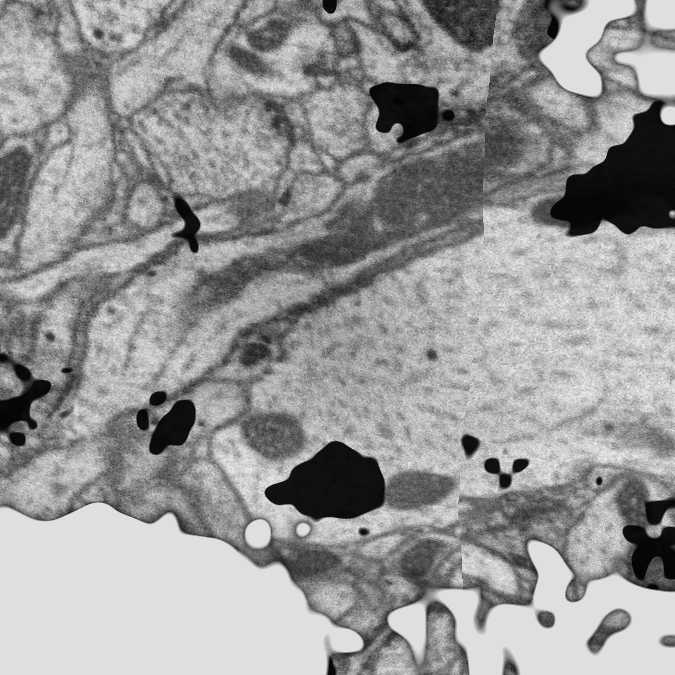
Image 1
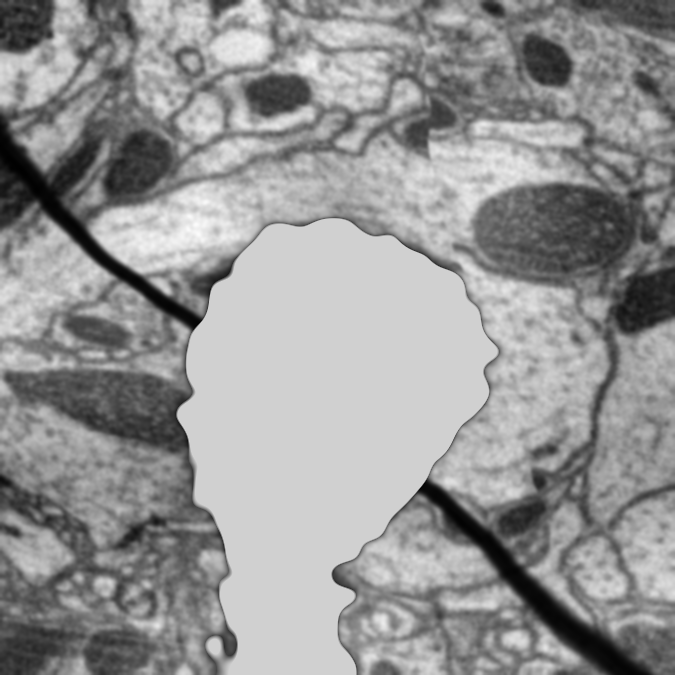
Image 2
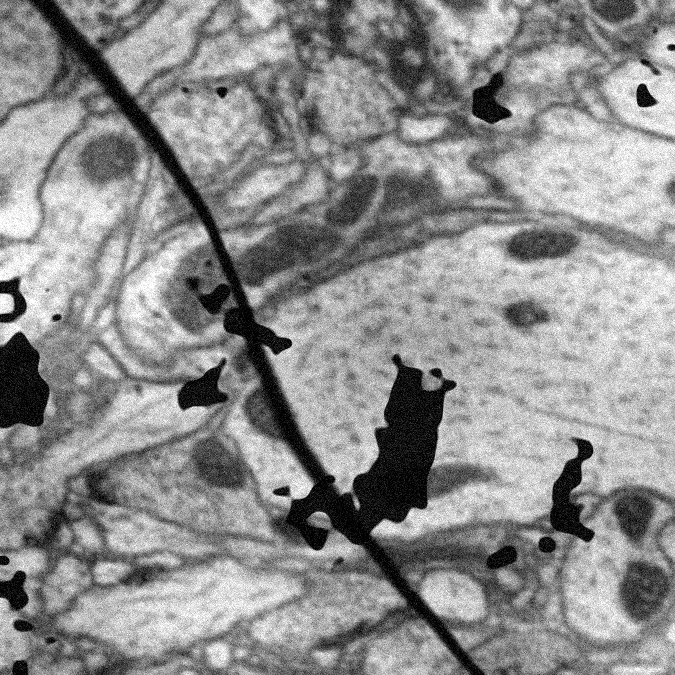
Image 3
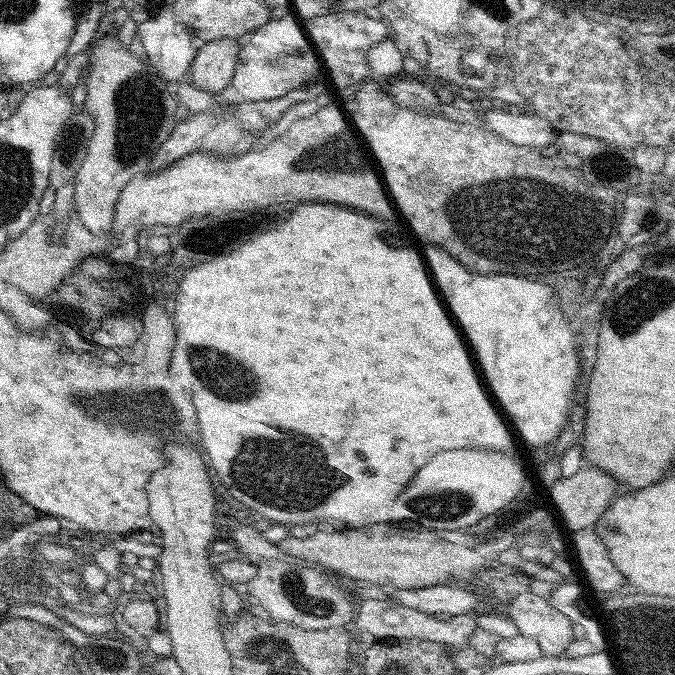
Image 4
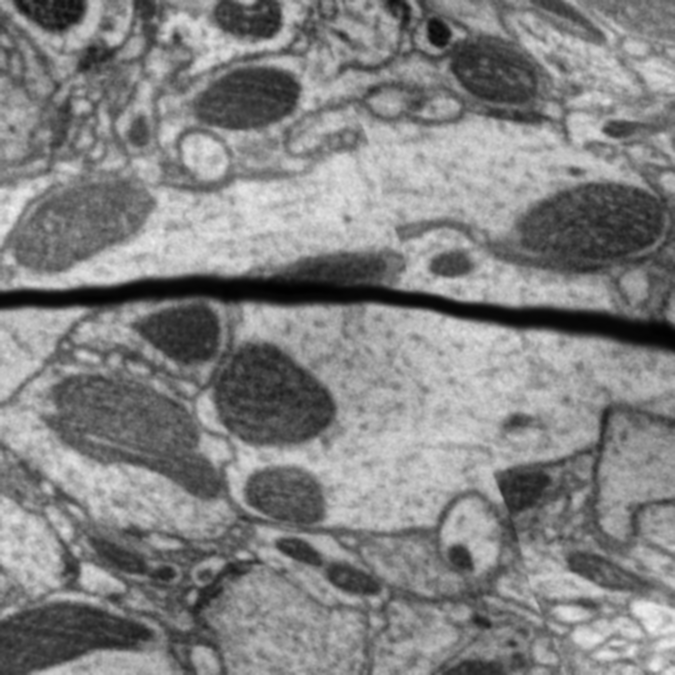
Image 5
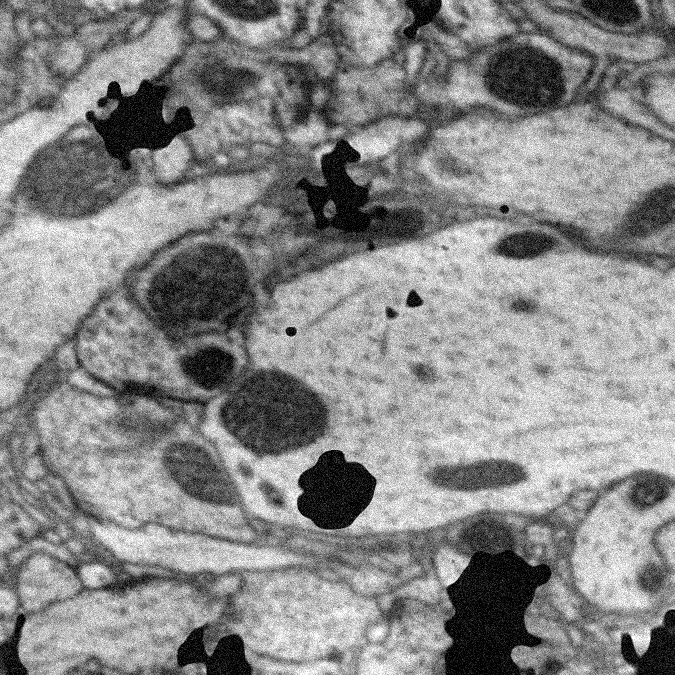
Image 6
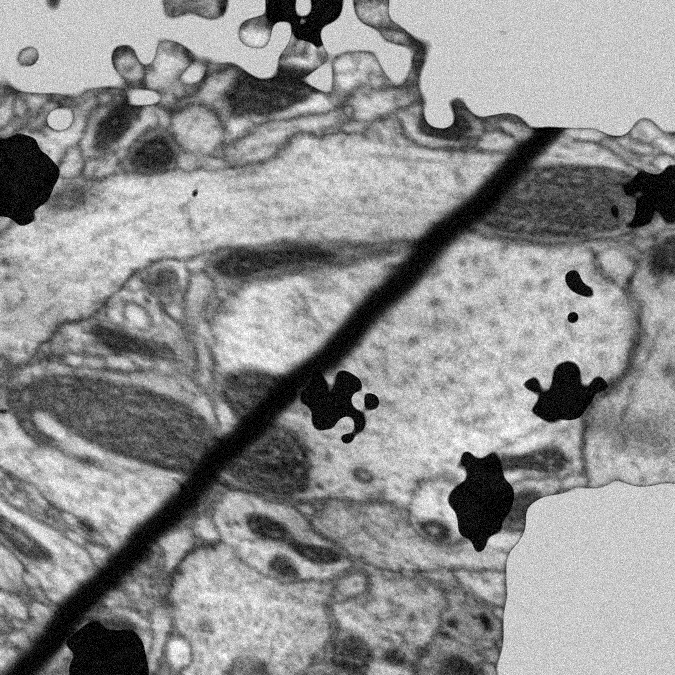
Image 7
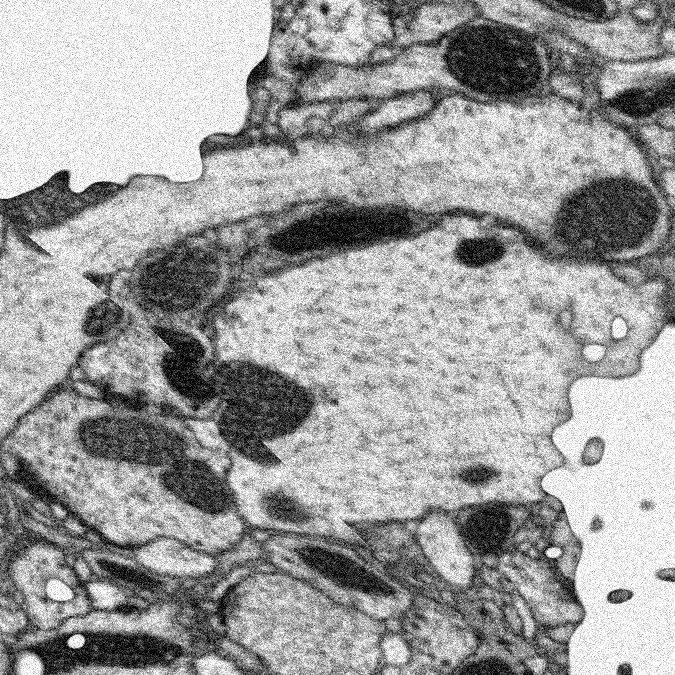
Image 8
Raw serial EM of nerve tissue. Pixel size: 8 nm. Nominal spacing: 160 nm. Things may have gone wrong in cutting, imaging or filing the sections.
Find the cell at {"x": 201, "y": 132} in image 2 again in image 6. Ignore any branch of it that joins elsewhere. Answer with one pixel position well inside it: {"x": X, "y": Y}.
{"x": 171, "y": 157}

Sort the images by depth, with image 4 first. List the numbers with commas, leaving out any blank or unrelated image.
4, 2, 7, 5, 8, 6, 3, 1

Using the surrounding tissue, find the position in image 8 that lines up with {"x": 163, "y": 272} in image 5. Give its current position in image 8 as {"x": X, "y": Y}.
{"x": 138, "y": 229}

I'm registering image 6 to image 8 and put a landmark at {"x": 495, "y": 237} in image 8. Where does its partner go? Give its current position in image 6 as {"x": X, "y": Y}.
{"x": 502, "y": 237}

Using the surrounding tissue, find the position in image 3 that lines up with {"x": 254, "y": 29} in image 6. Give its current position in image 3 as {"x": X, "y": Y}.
{"x": 242, "y": 36}

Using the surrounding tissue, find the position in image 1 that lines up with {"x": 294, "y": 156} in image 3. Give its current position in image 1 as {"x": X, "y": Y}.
{"x": 293, "y": 171}

